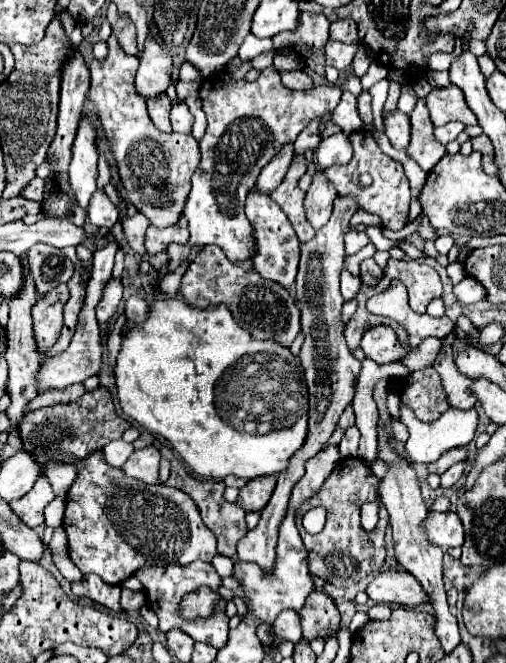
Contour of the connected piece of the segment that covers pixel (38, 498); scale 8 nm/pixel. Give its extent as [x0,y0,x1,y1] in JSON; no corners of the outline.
[10,477,54,527]

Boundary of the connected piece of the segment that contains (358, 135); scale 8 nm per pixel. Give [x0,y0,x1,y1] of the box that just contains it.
[324,131,410,229]

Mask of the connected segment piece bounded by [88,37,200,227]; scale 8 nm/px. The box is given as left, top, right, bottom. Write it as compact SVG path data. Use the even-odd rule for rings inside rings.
M114 37L108 39L108 55L102 61L92 61L90 73L90 101L96 105L98 117L112 143L112 153L118 163L118 173L128 201L148 217L154 227L176 225L182 217L188 193L190 177L200 163L198 141L192 135L162 133L148 117L146 103L134 87L138 69L138 57L126 55Z

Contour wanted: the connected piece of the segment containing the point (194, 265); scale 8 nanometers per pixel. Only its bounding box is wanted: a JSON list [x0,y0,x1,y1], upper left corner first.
[180,245,300,347]

